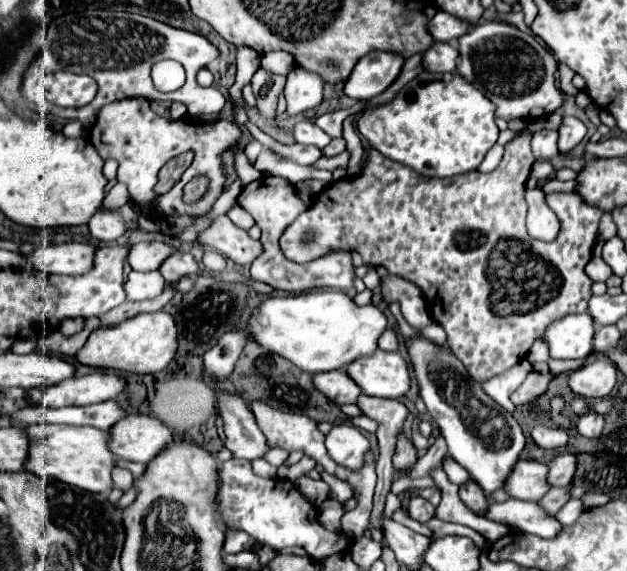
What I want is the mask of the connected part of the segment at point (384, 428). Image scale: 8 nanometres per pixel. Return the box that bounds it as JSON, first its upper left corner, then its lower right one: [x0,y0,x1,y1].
[356,395,408,529]

